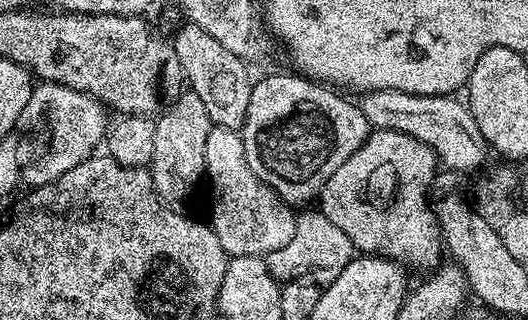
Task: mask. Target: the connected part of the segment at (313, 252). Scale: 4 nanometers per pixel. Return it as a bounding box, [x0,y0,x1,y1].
[265,210,356,286]

